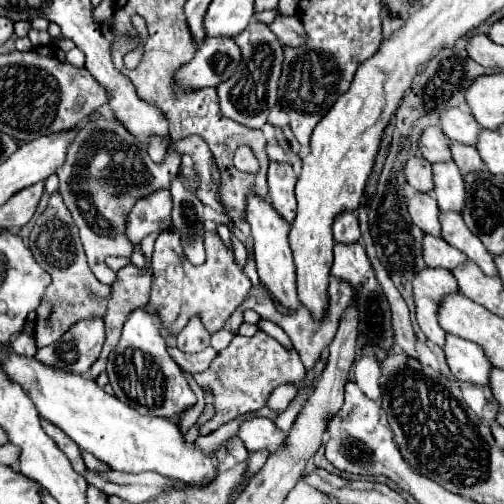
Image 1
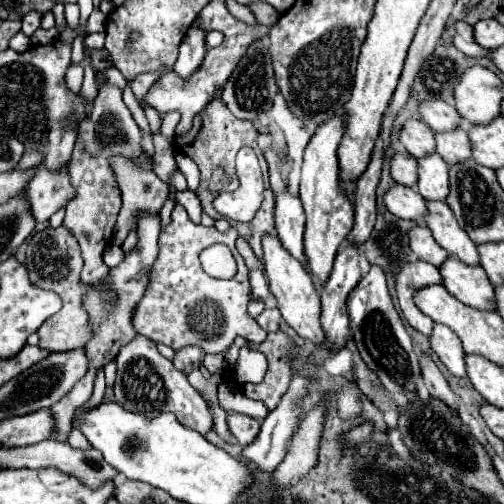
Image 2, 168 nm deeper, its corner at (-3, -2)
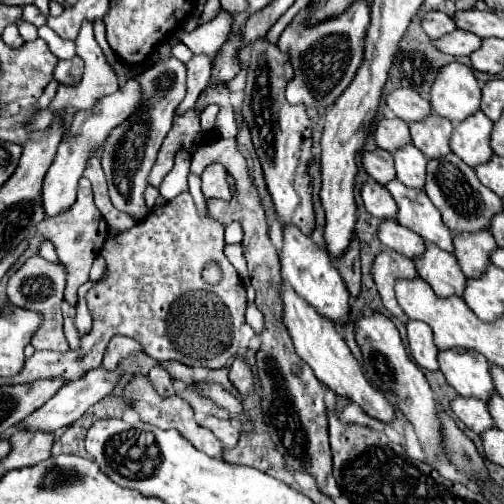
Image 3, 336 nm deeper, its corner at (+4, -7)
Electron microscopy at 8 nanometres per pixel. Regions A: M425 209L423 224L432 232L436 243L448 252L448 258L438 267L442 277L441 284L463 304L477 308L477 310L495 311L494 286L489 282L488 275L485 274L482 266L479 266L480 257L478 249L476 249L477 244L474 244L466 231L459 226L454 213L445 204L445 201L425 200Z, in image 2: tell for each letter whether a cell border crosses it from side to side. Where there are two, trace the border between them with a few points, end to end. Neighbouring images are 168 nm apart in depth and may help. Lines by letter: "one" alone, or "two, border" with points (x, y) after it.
A: two, border (448, 255), (456, 256), (465, 263), (478, 265)

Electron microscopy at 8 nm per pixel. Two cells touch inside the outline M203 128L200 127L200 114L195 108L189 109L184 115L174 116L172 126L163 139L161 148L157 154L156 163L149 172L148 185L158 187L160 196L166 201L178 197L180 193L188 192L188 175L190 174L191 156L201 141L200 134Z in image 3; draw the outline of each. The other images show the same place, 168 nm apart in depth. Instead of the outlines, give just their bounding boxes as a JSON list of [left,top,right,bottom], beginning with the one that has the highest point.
[[148,108,201,187],[159,148,191,201]]

